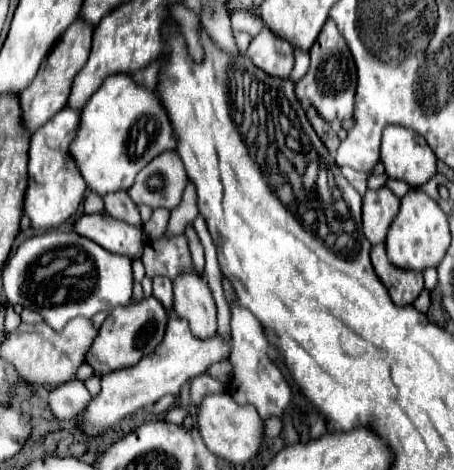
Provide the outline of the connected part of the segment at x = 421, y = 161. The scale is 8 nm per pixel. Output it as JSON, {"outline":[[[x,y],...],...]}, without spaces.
{"outline":[[[390,125],[382,135],[380,159],[392,179],[404,179],[412,187],[420,187],[436,173],[436,155],[426,139],[408,127]]]}

